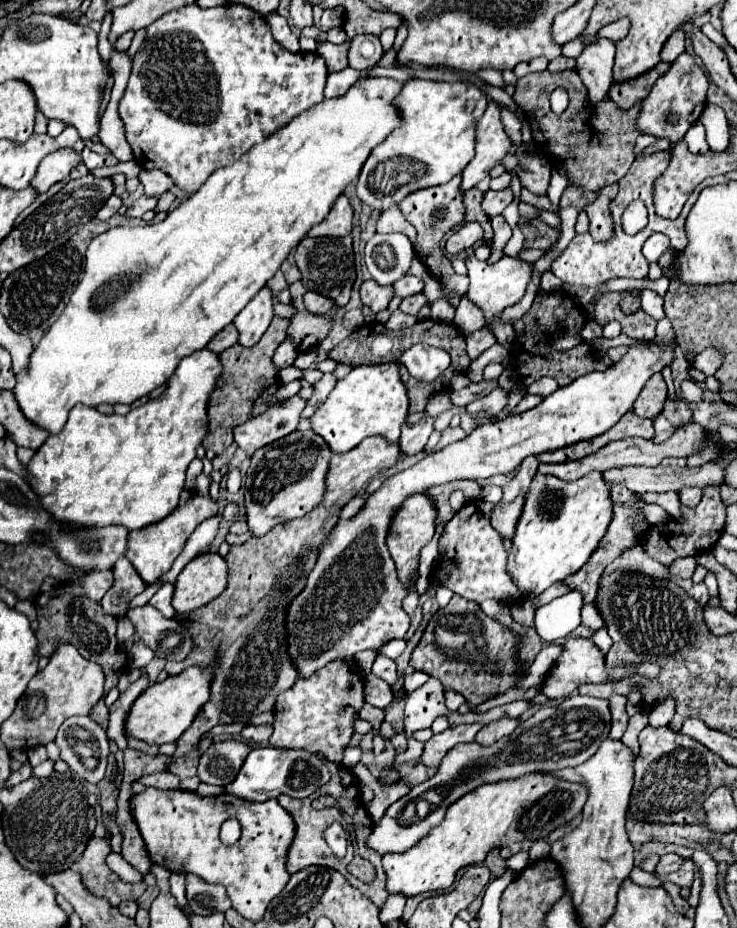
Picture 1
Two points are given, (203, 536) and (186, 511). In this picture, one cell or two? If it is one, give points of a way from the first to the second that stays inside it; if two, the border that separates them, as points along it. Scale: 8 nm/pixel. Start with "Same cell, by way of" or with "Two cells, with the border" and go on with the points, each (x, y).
Two cells, with the border (159, 580), (163, 574), (171, 570), (195, 528), (203, 520), (218, 514)

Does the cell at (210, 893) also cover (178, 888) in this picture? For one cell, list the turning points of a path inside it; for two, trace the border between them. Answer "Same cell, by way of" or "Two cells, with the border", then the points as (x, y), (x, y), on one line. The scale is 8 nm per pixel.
Two cells, with the border (187, 874), (185, 880), (185, 882), (187, 882), (187, 900), (195, 915)

